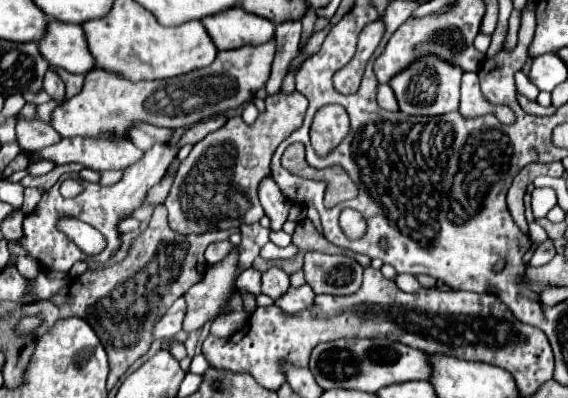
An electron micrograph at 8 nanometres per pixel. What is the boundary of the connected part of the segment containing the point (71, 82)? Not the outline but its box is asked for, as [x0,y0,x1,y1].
[59,70,83,100]

